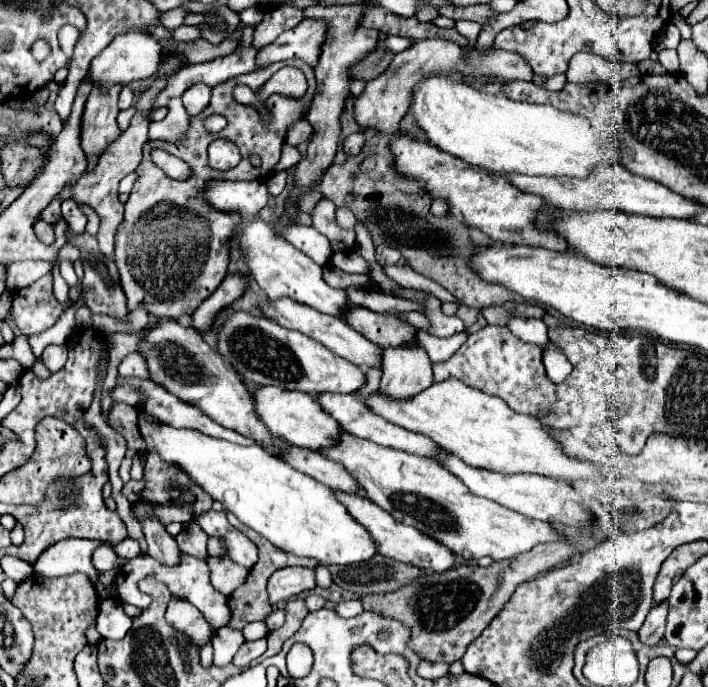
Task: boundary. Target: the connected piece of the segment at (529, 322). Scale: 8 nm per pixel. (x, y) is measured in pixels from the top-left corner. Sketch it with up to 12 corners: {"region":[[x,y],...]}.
{"region":[[509,318],[523,342],[547,348],[547,326],[535,318]]}

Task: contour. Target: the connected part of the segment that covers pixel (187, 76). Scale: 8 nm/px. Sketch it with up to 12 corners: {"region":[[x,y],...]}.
{"region":[[253,26],[243,28],[241,50],[173,74],[155,106],[167,106],[195,82],[215,86],[253,72]]}

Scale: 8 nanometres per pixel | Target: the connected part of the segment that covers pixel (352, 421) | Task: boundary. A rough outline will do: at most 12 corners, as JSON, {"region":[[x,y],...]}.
{"region":[[355,394],[317,402],[353,436],[437,458],[443,448],[377,416]]}

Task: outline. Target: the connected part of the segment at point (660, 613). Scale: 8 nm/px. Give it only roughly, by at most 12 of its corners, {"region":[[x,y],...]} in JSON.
{"region":[[667,602],[653,606],[637,632],[641,642],[655,646],[663,640]]}

